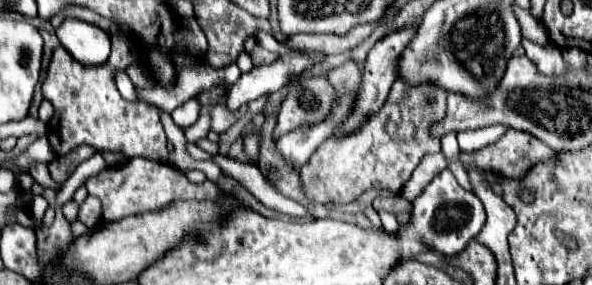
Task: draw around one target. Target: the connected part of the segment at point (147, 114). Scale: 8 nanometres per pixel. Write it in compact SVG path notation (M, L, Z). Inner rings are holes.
M120 35L111 36L110 59L100 67L82 65L64 47L54 49L46 79L42 83L42 95L54 107L54 115L46 127L46 137L58 157L70 153L78 145L90 145L96 151L120 153L126 159L148 157L156 161L168 161L166 135L160 123L158 107L122 99L114 83L114 73L124 71L138 59L137 47L130 39Z

